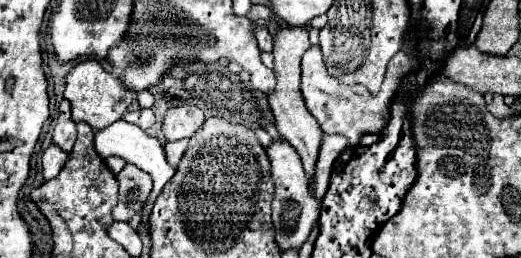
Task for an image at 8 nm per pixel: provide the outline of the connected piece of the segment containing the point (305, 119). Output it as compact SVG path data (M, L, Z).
M292 27L292 29L280 29L274 35L274 73L276 73L276 89L272 93L272 97L268 97L270 109L274 113L276 119L276 129L278 133L290 141L290 145L298 151L306 177L308 177L308 185L310 191L314 189L314 171L316 171L316 161L318 161L318 151L322 145L322 135L324 131L320 129L320 123L308 113L304 99L302 99L302 91L300 91L300 59L304 55L304 49L310 47L308 41L308 31L304 31L302 27Z

